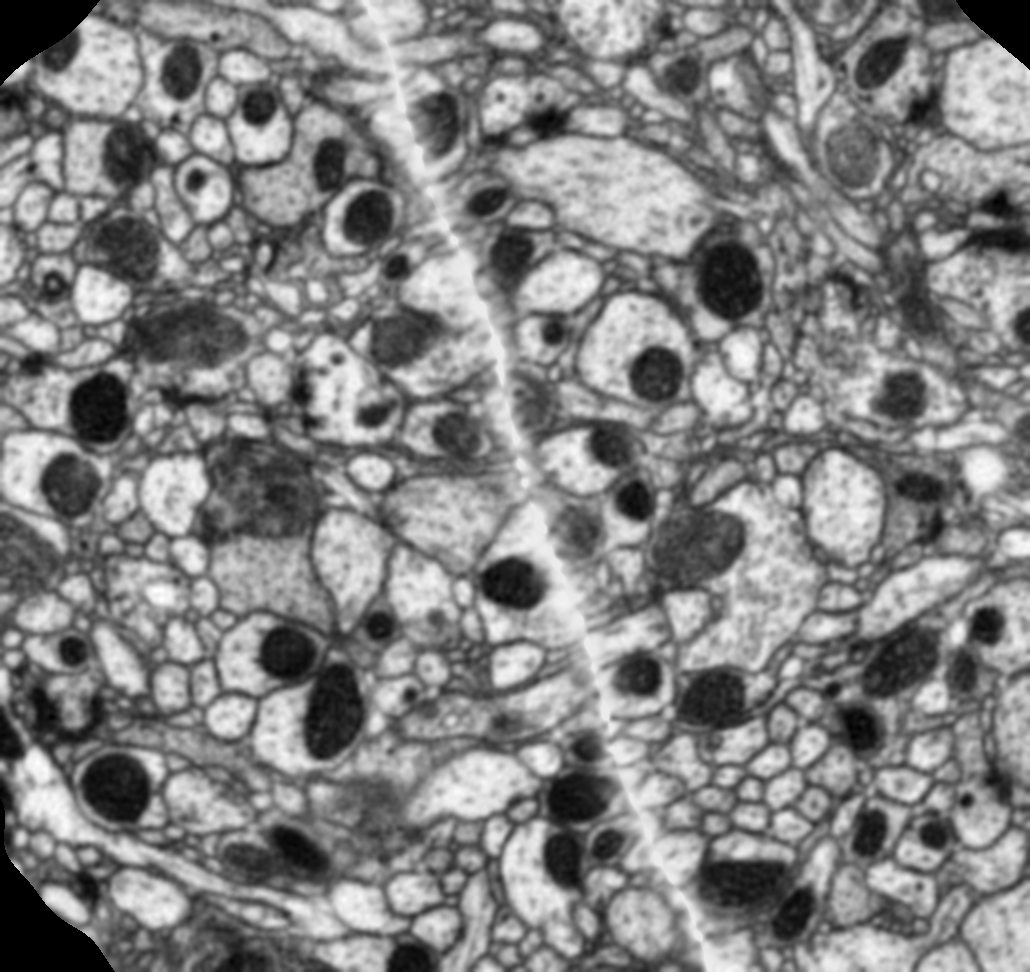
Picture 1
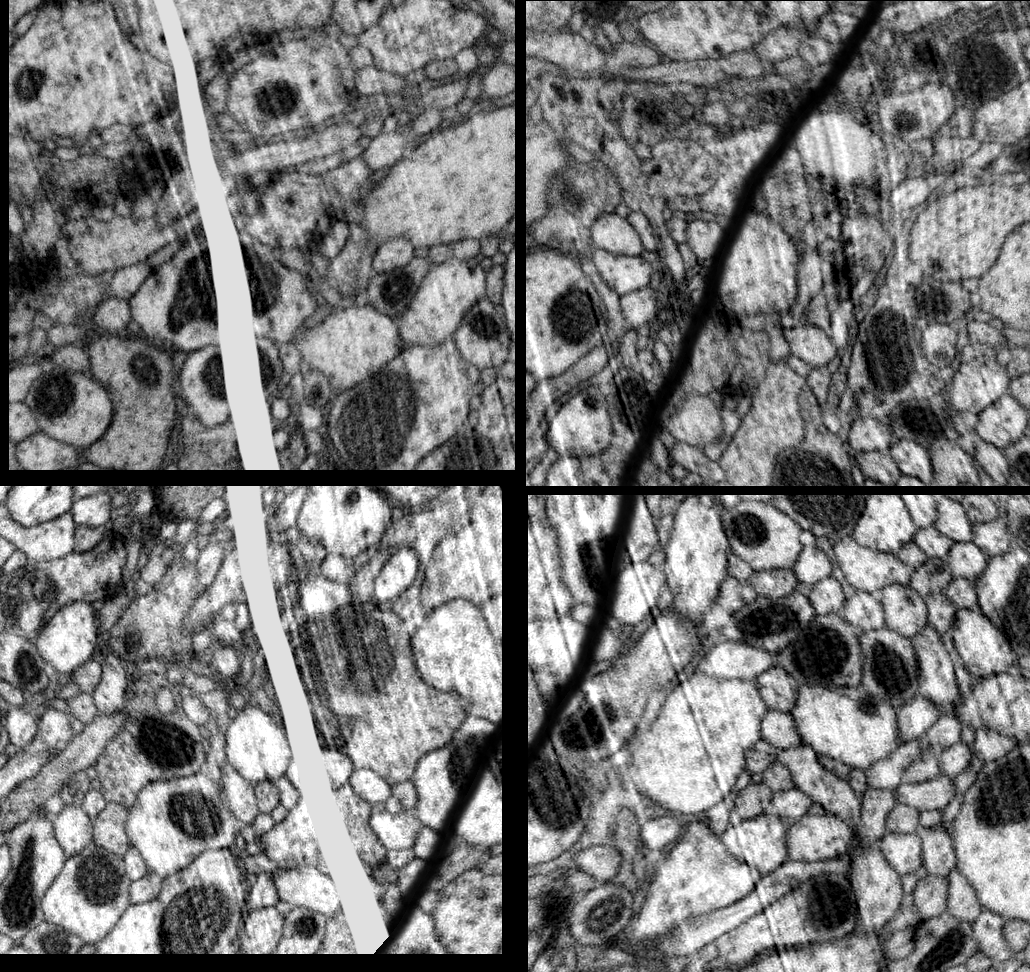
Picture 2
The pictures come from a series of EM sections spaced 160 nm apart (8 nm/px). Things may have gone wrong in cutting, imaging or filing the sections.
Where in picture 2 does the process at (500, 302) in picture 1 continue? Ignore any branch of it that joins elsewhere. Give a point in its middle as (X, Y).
(393, 292)

